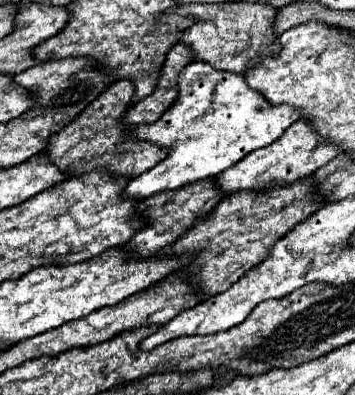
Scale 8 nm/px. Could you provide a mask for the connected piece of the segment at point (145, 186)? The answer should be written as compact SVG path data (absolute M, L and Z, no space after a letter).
M190 62L178 76L178 96L172 102L172 106L152 124L136 126L128 132L128 136L136 140L144 140L150 144L156 144L158 148L166 148L168 156L160 160L154 168L146 170L138 178L132 178L132 182L126 184L122 196L124 198L150 198L158 192L166 190L180 190L188 184L194 184L198 180L214 178L226 168L234 166L238 160L242 160L246 154L250 154L256 148L264 148L276 138L282 136L282 132L298 120L298 110L290 110L290 106L270 106L258 92L250 90L242 78L242 74L226 72L226 70L214 70L212 66L206 66L202 62Z

